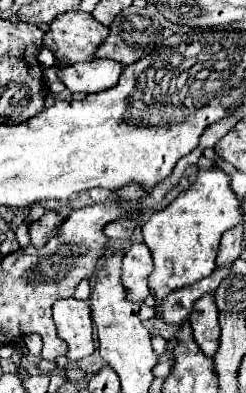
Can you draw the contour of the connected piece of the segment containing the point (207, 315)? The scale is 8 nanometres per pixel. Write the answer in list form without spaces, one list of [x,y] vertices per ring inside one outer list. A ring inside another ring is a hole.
[[[207,293],[199,297],[193,305],[193,311],[189,315],[189,325],[193,321],[193,337],[201,351],[209,357],[213,351],[217,351],[217,339],[219,339],[219,321],[217,321],[217,305],[213,293]]]

